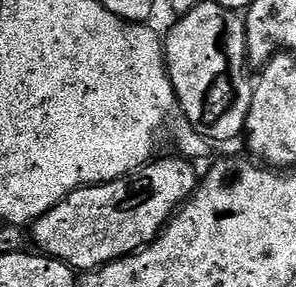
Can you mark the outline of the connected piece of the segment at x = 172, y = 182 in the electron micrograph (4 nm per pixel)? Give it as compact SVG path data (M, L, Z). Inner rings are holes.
M180 156L169 157L166 161L160 161L160 159L154 159L145 166L143 171L138 171L136 173L130 173L128 177L121 177L117 181L109 181L105 185L87 185L83 189L76 189L69 197L65 197L60 201L59 204L50 212L45 213L37 221L34 221L31 226L31 241L33 241L38 250L44 256L53 257L57 261L62 261L64 265L71 266L74 271L92 271L95 269L100 269L103 265L110 265L112 261L118 261L120 257L129 257L133 253L137 253L145 246L150 245L155 238L160 235L162 229L169 224L173 219L173 214L193 196L199 184L199 173L196 173L192 169L190 162L188 160L182 159Z

